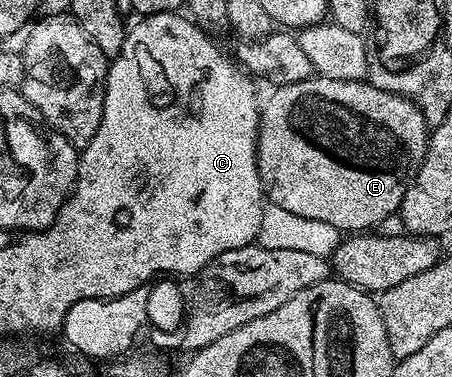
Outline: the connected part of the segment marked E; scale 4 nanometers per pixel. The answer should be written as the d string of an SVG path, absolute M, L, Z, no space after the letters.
M320 75L309 77L303 83L278 85L270 93L273 94L266 101L264 98L260 106L261 122L257 125L257 170L268 204L283 207L283 211L292 211L295 215L303 215L303 219L323 219L323 223L331 223L331 227L349 235L376 230L378 225L383 223L383 219L400 210L403 195L425 161L425 153L429 149L431 126L425 121L423 111L419 111L419 107L415 107L413 101L400 97L398 93L383 91L368 80L344 81L343 79L327 79Z

